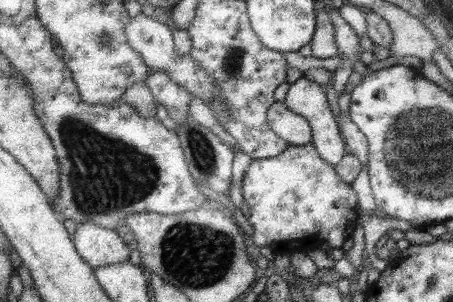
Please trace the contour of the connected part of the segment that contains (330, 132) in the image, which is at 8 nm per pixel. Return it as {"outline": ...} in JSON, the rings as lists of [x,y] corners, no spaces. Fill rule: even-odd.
{"outline":[[[305,77],[297,79],[297,81],[294,81],[288,87],[282,104],[289,109],[289,111],[295,112],[295,115],[300,115],[309,121],[310,130],[313,132],[310,143],[323,160],[326,160],[326,162],[333,167],[342,161],[342,157],[344,156],[343,147],[345,147],[345,145],[343,145],[344,139],[341,139],[342,134],[340,131],[337,131],[335,117],[333,117],[333,113],[331,113],[329,107],[327,107],[325,93],[321,91],[319,84]]]}

